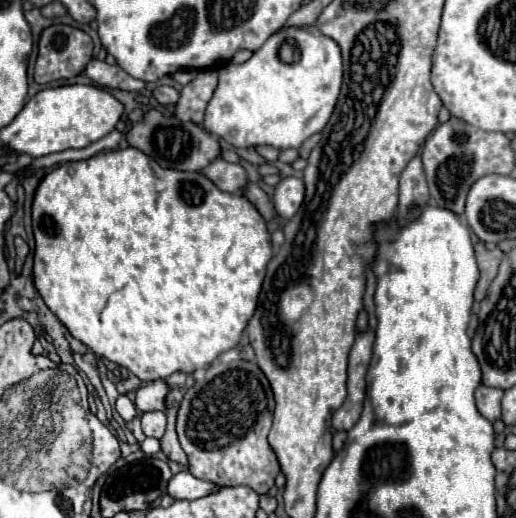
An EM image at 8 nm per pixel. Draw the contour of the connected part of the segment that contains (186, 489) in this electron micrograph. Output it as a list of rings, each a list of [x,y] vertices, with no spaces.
[[[181,471],[175,477],[171,477],[171,481],[167,485],[167,493],[173,499],[201,499],[215,491],[219,491],[219,485],[191,477],[191,473],[187,473],[187,471]]]

